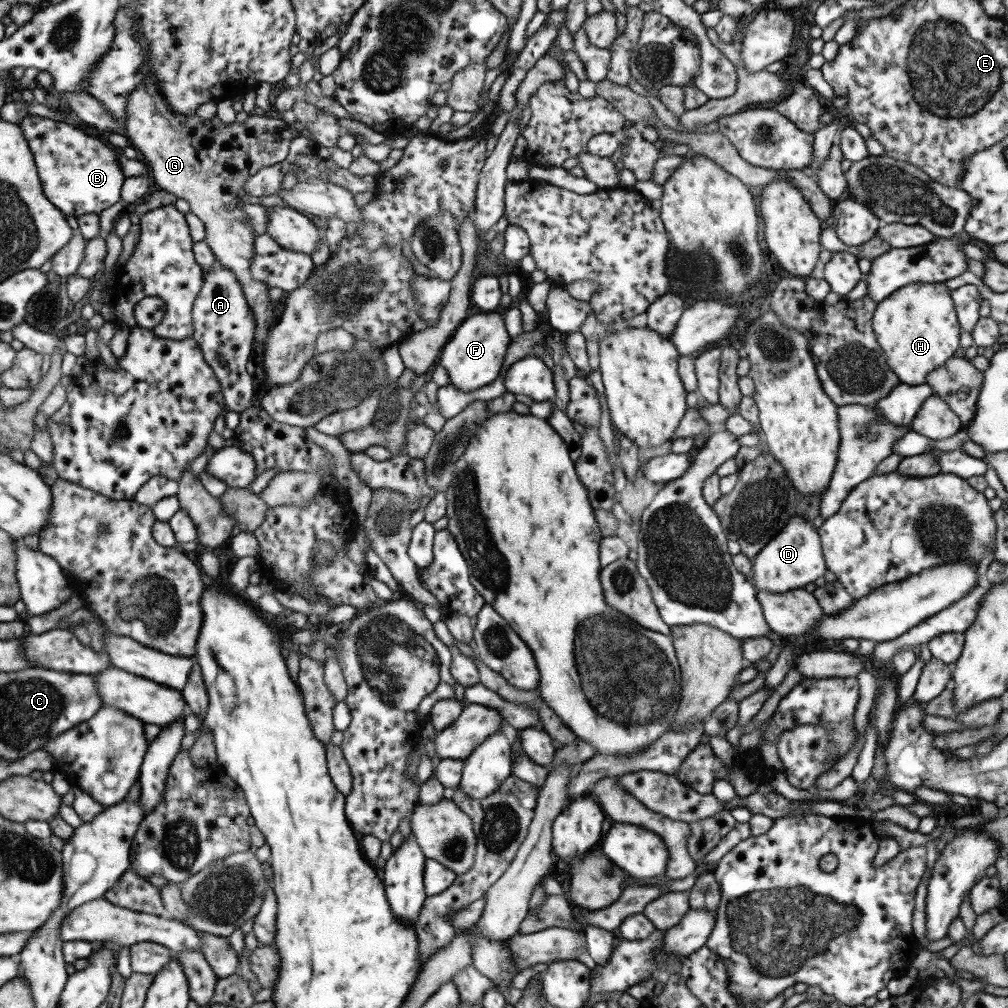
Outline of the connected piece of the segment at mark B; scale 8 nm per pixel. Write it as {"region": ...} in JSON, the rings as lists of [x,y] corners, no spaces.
{"region":[[[28,115],[17,124],[33,155],[43,195],[63,215],[74,217],[85,213],[98,215],[101,210],[117,202],[121,185],[126,178],[119,167],[118,149],[93,137],[85,128],[41,116]]]}

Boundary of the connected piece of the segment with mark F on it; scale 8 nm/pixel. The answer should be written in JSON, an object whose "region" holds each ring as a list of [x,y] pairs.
{"region":[[[495,311],[480,312],[463,319],[455,327],[448,341],[440,349],[436,364],[447,372],[448,384],[461,392],[471,392],[487,386],[498,377],[510,340],[505,330],[503,315]]]}

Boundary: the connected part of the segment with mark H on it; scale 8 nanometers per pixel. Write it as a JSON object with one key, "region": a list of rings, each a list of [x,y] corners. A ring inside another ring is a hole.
{"region":[[[943,282],[907,283],[877,303],[870,320],[871,328],[877,344],[883,349],[887,367],[897,375],[899,383],[923,384],[931,369],[959,353],[961,330],[949,292]]]}

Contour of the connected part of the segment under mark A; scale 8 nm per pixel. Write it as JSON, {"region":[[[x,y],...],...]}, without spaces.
{"region":[[[215,262],[211,268],[203,268],[202,273],[201,288],[191,306],[191,338],[197,343],[205,363],[215,373],[224,406],[229,411],[240,413],[251,406],[253,398],[253,380],[245,371],[247,358],[254,356],[253,312],[243,298],[239,282],[229,270]]]}

